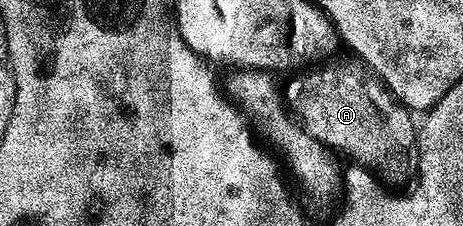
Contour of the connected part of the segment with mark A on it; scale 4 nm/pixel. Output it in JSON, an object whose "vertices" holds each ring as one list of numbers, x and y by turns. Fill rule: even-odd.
{"vertices":[[313,69,302,77,291,78,289,86,284,86,283,97,292,116,307,135,338,154,346,153,353,160,350,162,379,175,382,182,390,186,397,185,408,177,410,180,417,172,418,126,415,121,413,125,414,114,395,100,393,94,380,81,366,77,353,69]]}

